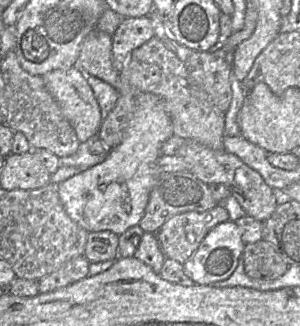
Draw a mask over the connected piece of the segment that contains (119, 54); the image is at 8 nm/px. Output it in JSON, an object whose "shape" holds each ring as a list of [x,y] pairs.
{"shape":[[[149,16],[123,18],[112,35],[111,64],[120,75],[131,52],[154,36]]]}

